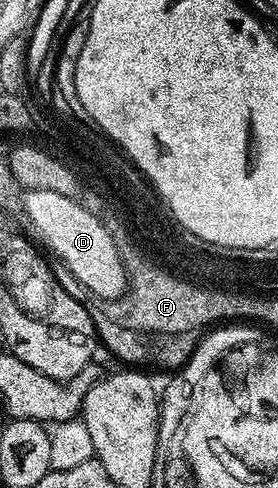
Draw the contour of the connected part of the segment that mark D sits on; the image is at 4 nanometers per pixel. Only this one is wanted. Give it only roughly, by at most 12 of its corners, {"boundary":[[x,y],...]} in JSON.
{"boundary":[[26,191],[24,212],[99,300],[127,291],[100,220],[64,193]]}

